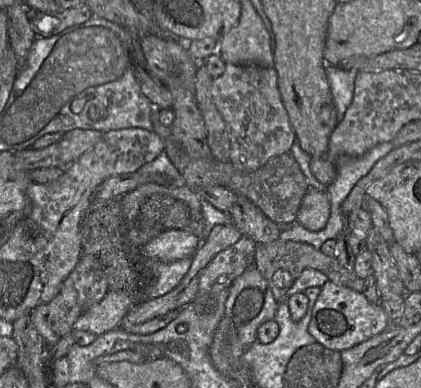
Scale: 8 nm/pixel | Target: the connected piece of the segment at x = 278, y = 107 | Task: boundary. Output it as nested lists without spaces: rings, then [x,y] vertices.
[[[226,63],[222,75],[211,84],[212,100],[222,115],[229,133],[230,162],[243,172],[253,172],[271,158],[290,151],[296,141],[278,88],[274,67]]]

